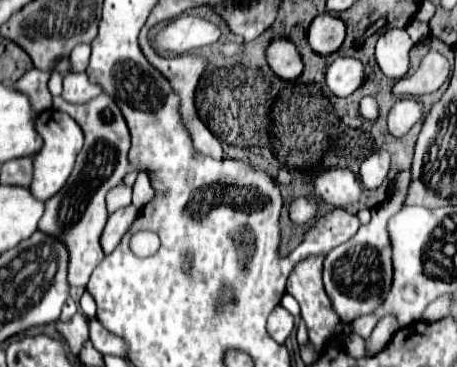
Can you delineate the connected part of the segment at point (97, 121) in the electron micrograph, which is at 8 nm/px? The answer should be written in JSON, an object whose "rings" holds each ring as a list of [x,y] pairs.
{"rings":[[[97,95],[93,97],[91,101],[87,103],[81,103],[81,105],[73,105],[73,103],[67,103],[65,99],[61,97],[53,97],[53,107],[57,111],[63,111],[67,115],[71,115],[83,129],[85,133],[85,145],[83,149],[79,151],[77,155],[77,163],[73,167],[73,173],[69,175],[67,183],[61,187],[61,191],[57,191],[53,195],[53,199],[47,199],[45,201],[45,213],[39,221],[39,231],[43,231],[45,235],[51,235],[55,237],[57,241],[61,241],[69,253],[69,269],[67,269],[67,281],[71,287],[85,287],[93,269],[97,267],[97,263],[105,257],[103,251],[101,251],[101,245],[99,245],[99,237],[101,237],[101,231],[107,223],[107,209],[105,209],[105,195],[111,187],[115,185],[121,185],[125,173],[131,169],[129,167],[129,161],[127,161],[127,151],[131,147],[131,137],[129,137],[129,129],[127,129],[127,123],[121,115],[121,111],[117,109],[115,101],[109,97],[109,95]]]}

